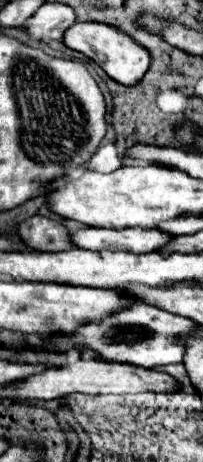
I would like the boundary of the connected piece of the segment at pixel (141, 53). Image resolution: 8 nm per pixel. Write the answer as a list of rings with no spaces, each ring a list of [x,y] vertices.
[[[76,22],[72,24],[64,34],[64,44],[72,50],[82,52],[90,60],[94,60],[110,78],[124,86],[138,84],[142,80],[142,74],[148,70],[152,56],[144,46],[140,46],[136,40],[132,40],[128,34],[124,34],[118,26],[98,24],[98,22]]]

